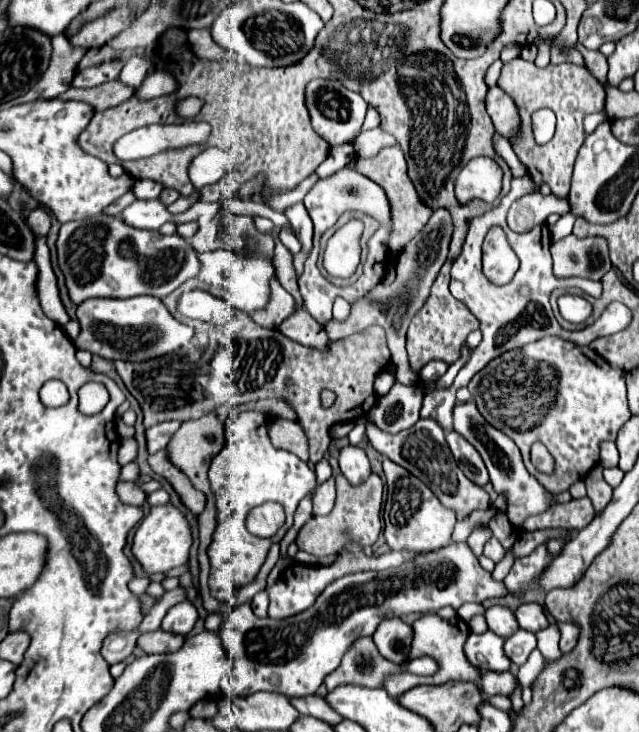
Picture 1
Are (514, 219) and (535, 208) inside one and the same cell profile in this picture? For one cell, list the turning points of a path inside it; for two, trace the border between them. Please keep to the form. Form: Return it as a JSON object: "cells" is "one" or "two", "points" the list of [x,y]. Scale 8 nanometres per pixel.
{"cells":"one","points":[[522,205]]}

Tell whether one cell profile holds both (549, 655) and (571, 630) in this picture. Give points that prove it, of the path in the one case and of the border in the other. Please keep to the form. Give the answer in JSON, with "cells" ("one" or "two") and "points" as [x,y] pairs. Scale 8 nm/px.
{"cells":"two","points":[[556,624],[559,627],[559,631],[561,632],[559,649],[561,653],[563,653],[564,655]]}

